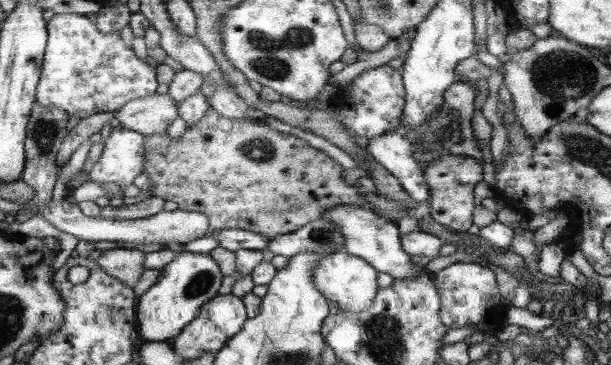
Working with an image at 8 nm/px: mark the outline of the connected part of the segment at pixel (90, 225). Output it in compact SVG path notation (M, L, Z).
M70 197L62 202L50 200L46 205L38 207L32 211L33 216L44 217L60 230L73 234L79 240L89 240L100 242L108 240L110 242L130 242L130 244L188 244L193 240L199 239L210 230L210 218L204 213L187 212L184 209L162 210L156 215L148 218L120 220L107 219L104 217L91 217L82 212L78 202L72 201Z

